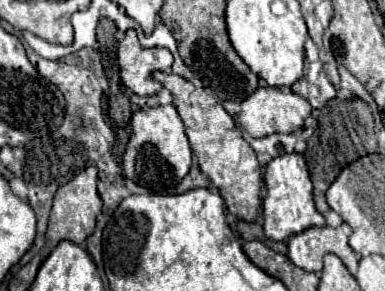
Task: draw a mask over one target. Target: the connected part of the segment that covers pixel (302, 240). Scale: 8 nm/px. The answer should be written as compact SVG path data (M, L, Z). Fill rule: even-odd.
M341 224L339 228L323 226L323 228L309 228L303 234L297 234L289 240L289 260L307 270L307 272L321 272L323 268L323 256L335 254L343 260L347 270L351 274L357 272L359 256L349 246L351 228L347 224Z

